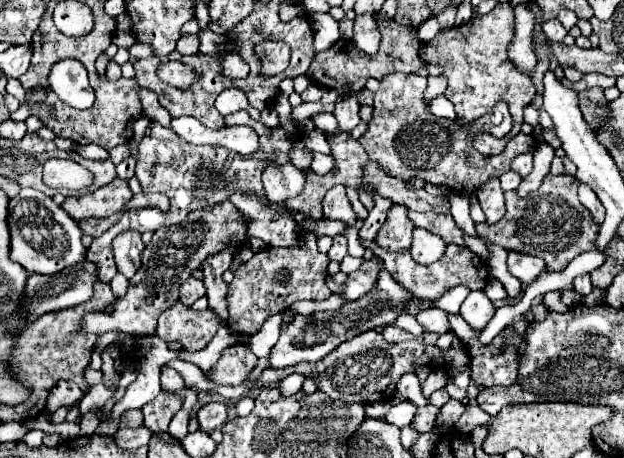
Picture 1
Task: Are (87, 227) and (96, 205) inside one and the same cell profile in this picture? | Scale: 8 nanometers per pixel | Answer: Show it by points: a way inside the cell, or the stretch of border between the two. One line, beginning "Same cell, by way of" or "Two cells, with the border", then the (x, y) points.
Two cells, with the border (79, 223), (82, 220), (87, 220), (90, 218), (106, 219), (109, 218), (111, 215), (121, 213)

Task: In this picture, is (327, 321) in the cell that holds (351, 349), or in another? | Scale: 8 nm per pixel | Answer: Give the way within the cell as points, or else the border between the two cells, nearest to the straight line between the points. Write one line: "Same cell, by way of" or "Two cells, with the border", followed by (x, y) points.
Two cells, with the border (310, 362), (320, 360), (326, 354), (341, 346), (342, 342), (351, 340), (363, 331), (380, 330)

